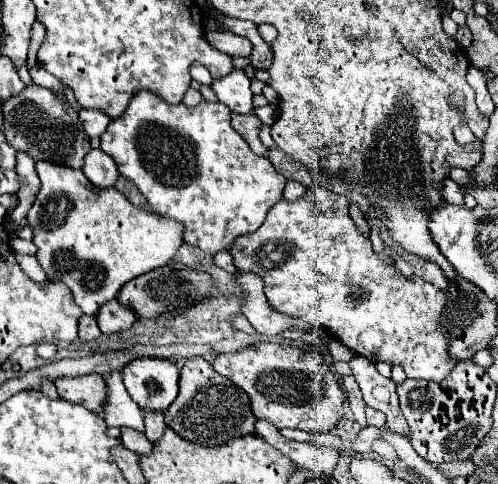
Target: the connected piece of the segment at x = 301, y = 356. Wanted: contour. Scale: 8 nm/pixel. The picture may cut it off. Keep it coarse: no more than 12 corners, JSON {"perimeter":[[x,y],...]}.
{"perimeter":[[259,341],[213,369],[277,429],[331,433],[345,393],[319,349]]}

